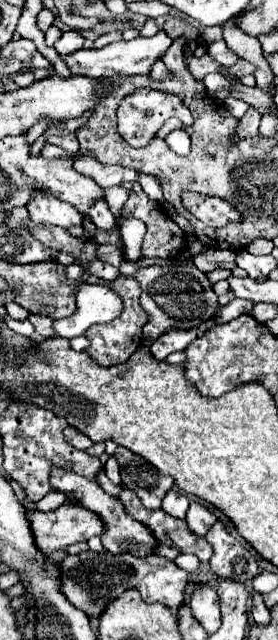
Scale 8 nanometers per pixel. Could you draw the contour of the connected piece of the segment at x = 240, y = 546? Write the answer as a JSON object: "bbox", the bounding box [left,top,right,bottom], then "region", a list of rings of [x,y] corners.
{"bbox":[206,521,258,583],"region":[[[216,521],[206,535],[208,543],[214,547],[210,559],[210,569],[226,579],[248,583],[258,575],[258,561],[248,543],[238,539],[228,531],[222,521]]]}

